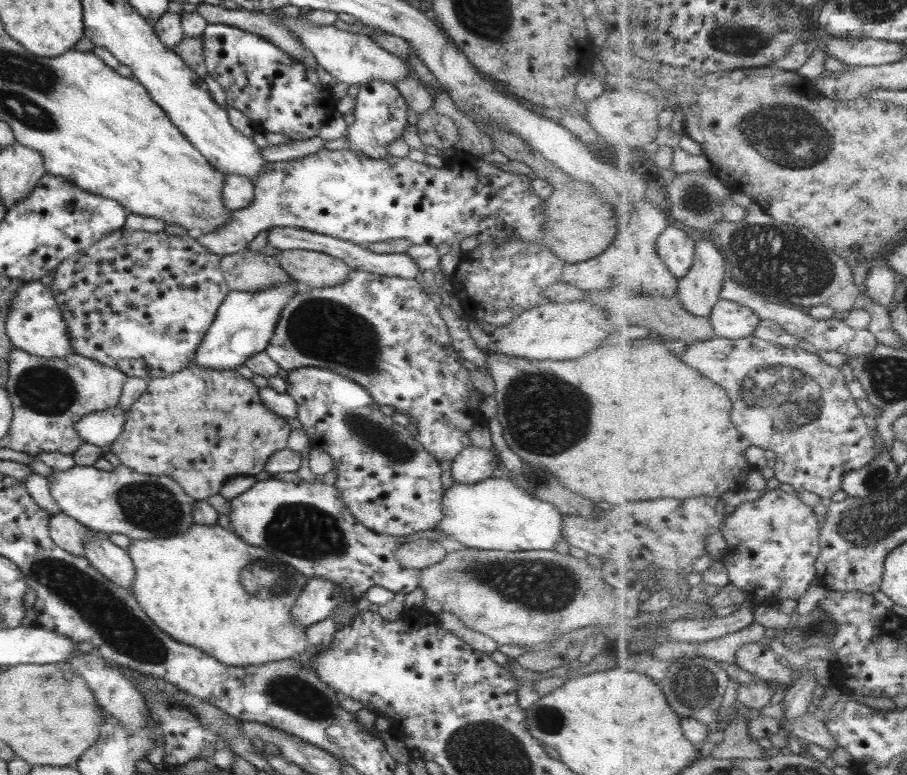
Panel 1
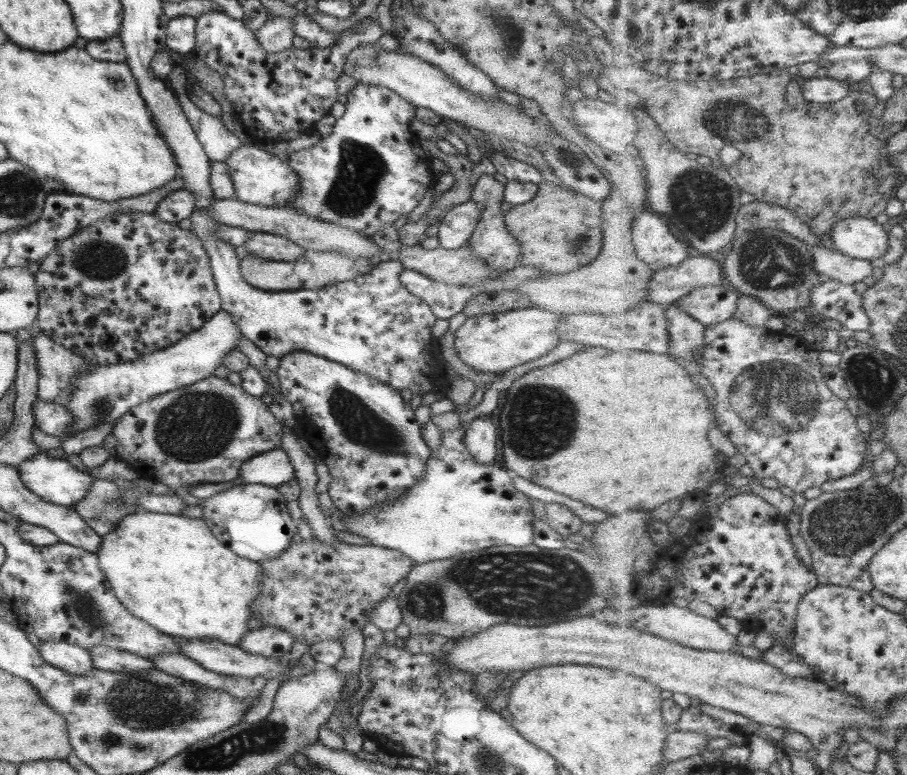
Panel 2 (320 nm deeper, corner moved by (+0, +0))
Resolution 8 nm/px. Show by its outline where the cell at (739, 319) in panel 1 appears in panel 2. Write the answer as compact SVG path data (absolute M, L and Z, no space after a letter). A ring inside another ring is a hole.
M705 286L675 303L695 320L711 326L735 317L739 300L740 294L730 286Z

